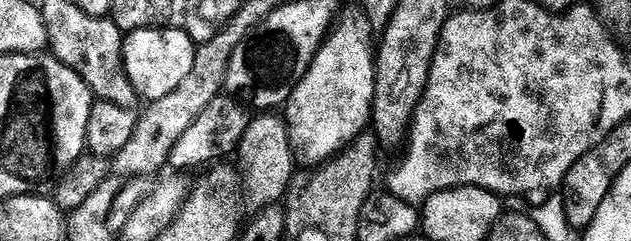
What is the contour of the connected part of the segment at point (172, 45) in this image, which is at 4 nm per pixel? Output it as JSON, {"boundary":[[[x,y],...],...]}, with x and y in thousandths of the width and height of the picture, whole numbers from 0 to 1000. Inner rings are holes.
{"boundary":[[[223,116],[198,154],[195,266],[219,398],[239,423],[265,402],[303,307],[309,212],[307,162],[284,116]]]}

